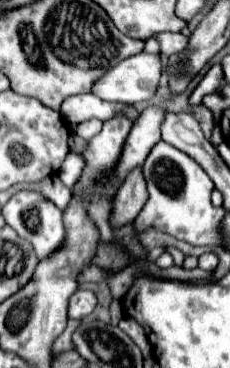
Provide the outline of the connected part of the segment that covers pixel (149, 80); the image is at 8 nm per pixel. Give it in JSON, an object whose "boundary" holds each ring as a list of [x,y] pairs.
{"boundary":[[[141,52],[125,58],[103,78],[99,78],[99,82],[95,82],[93,86],[93,94],[111,102],[143,102],[153,98],[153,94],[157,92],[161,72],[161,54]]]}

